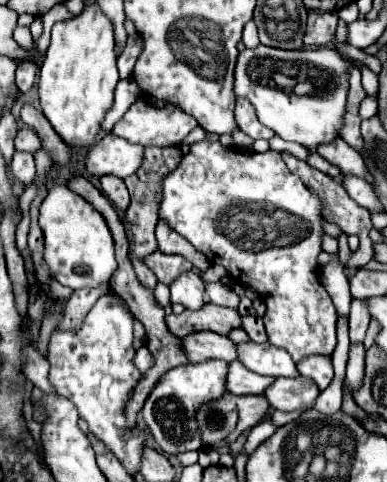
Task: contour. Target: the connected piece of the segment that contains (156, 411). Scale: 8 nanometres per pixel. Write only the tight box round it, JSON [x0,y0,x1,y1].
[141,360,227,454]

